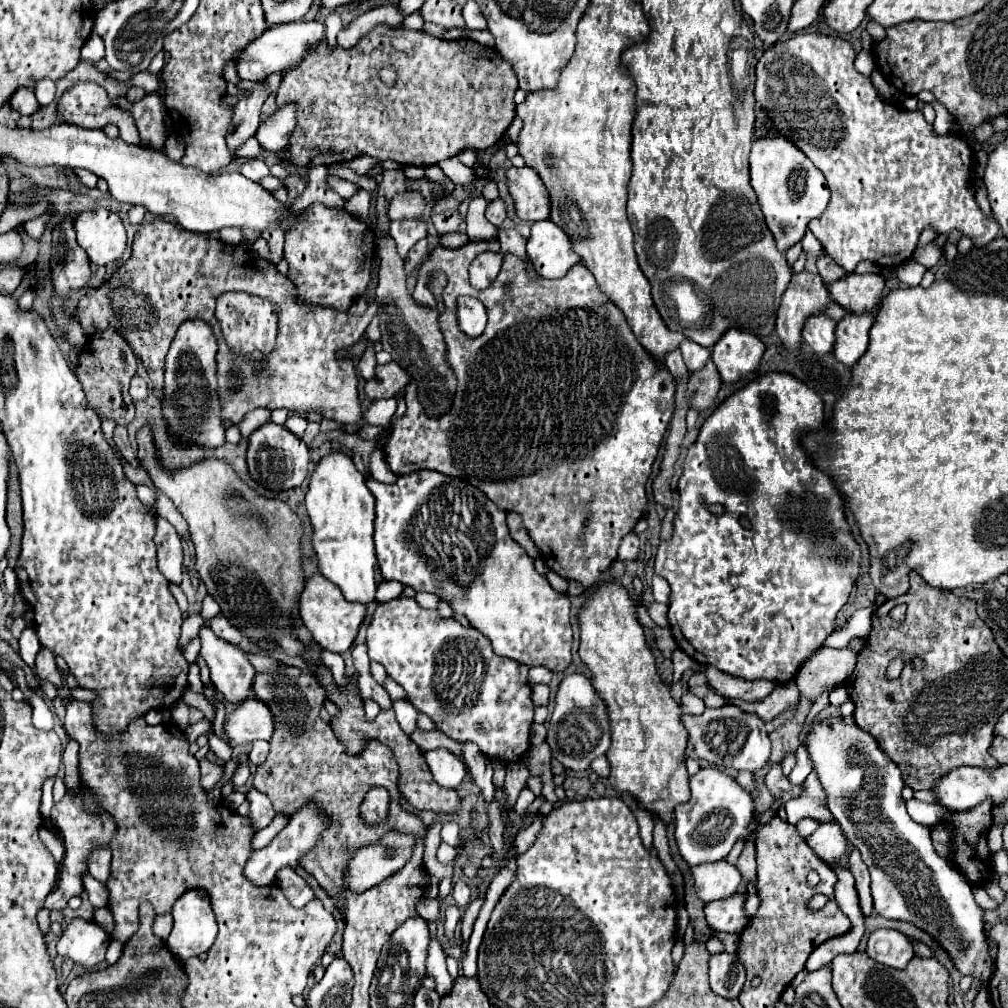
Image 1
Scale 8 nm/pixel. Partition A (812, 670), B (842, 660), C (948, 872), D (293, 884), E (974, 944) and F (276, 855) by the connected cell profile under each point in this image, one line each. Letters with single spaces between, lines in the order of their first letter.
A B
C E
D
F

